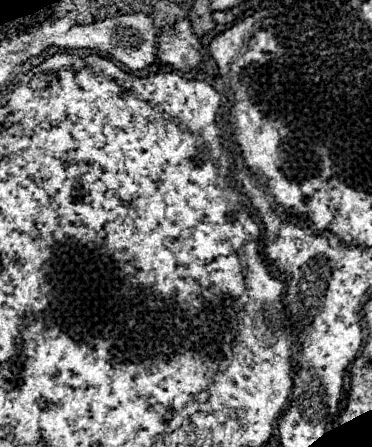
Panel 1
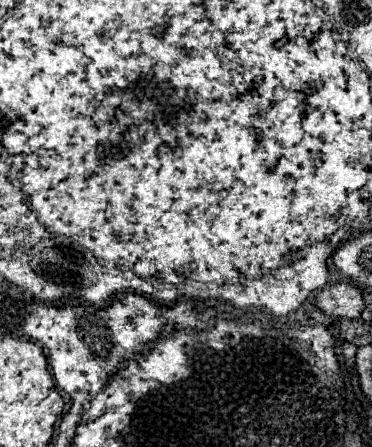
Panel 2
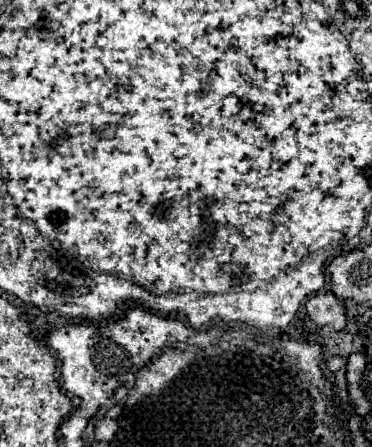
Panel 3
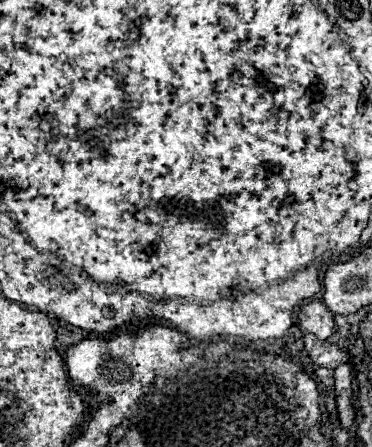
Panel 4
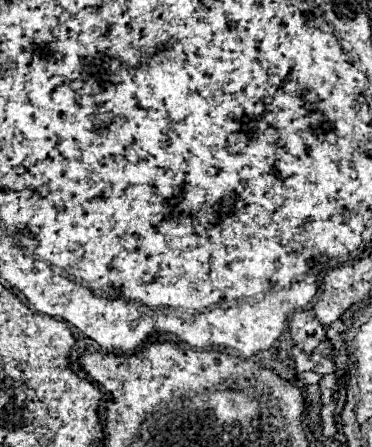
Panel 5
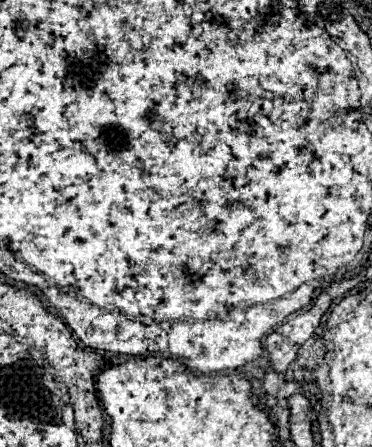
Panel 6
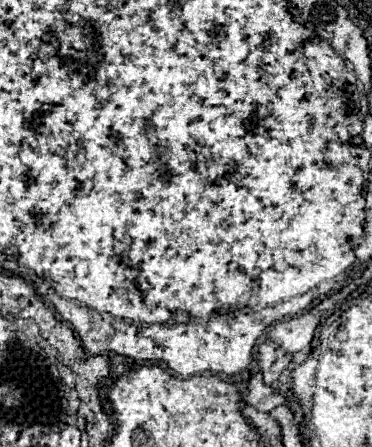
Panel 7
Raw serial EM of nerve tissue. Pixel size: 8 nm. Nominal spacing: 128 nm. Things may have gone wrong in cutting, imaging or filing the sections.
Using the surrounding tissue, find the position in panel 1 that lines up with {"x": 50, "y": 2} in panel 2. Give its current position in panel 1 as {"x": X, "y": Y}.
{"x": 38, "y": 437}

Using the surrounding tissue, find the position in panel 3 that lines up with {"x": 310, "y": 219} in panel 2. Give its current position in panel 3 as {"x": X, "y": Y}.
{"x": 310, "y": 219}

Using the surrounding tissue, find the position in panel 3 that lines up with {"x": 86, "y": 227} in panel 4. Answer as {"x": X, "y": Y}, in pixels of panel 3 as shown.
{"x": 86, "y": 227}

